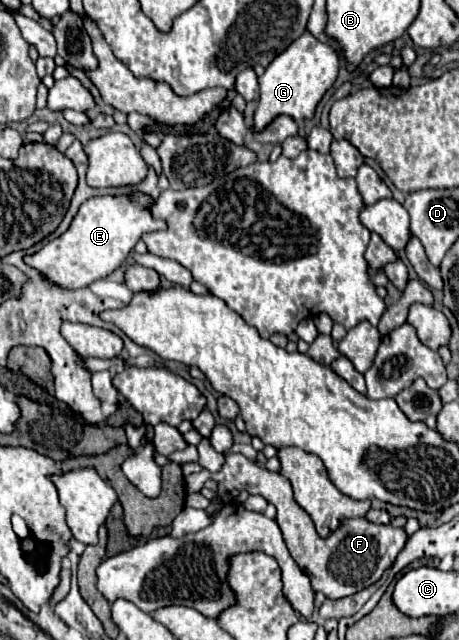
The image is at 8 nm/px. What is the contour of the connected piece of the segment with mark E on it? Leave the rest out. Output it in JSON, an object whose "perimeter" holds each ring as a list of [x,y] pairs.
{"perimeter":[[[134,194],[134,198],[120,196],[96,196],[84,202],[78,214],[72,218],[68,230],[44,244],[38,252],[24,256],[24,262],[38,270],[48,282],[58,288],[78,290],[88,286],[90,282],[108,276],[114,272],[130,254],[134,244],[140,240],[144,232],[164,230],[166,222],[154,220],[148,212],[148,204],[152,202],[150,196]]]}

